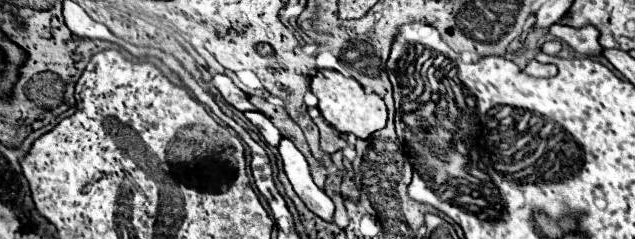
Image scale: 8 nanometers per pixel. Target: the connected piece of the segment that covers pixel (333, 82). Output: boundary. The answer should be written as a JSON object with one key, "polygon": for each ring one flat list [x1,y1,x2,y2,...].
{"polygon":[[318,70,310,80,312,92,318,96,318,110,328,124,332,124,338,132,354,134,366,140,376,130,386,126,386,104,376,94,366,94,362,86,354,78,346,78,336,70]]}

